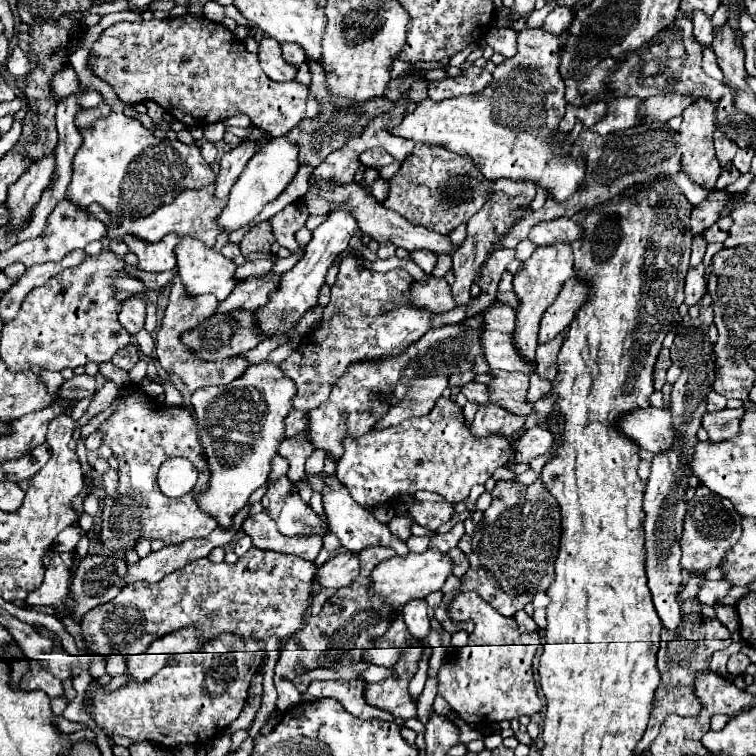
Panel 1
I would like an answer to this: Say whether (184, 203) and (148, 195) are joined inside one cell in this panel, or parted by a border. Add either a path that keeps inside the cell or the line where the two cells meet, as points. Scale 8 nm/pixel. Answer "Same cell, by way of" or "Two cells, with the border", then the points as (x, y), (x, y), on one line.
Two cells, with the border (131, 217), (150, 216), (153, 212), (157, 211), (157, 208), (170, 204), (181, 192), (188, 189), (196, 190), (206, 186)

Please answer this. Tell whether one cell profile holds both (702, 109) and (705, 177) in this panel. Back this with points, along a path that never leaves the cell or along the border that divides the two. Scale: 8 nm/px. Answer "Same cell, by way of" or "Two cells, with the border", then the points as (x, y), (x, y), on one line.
Same cell, by way of (698, 143)

